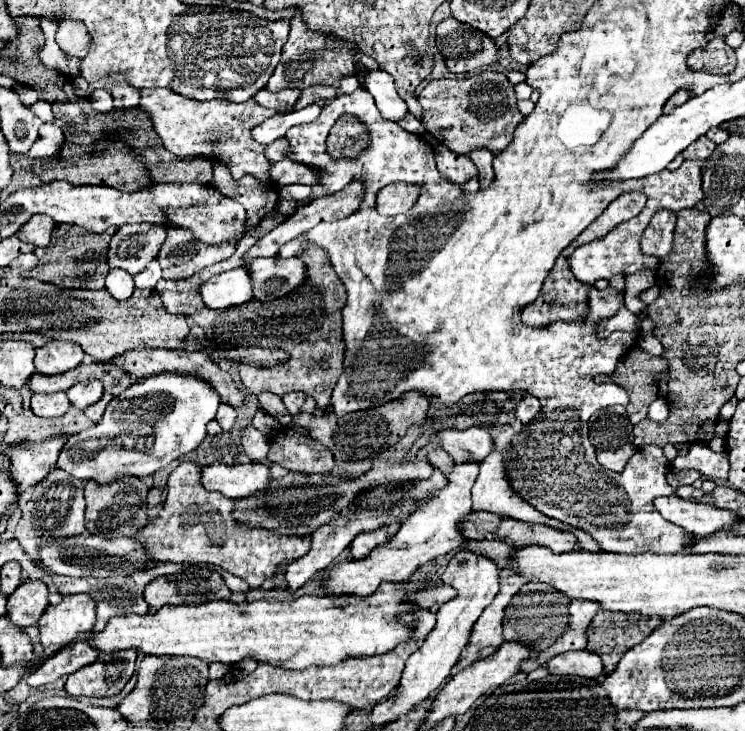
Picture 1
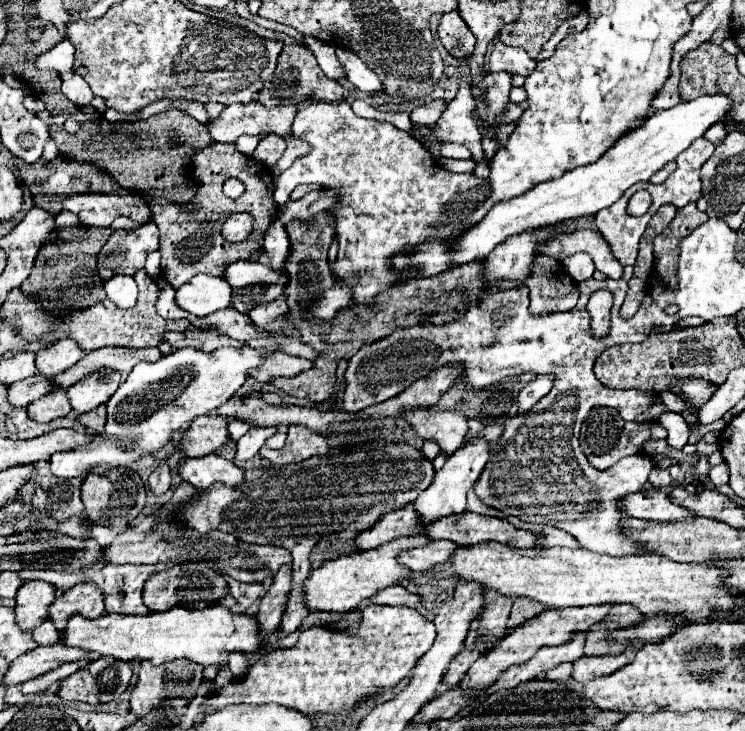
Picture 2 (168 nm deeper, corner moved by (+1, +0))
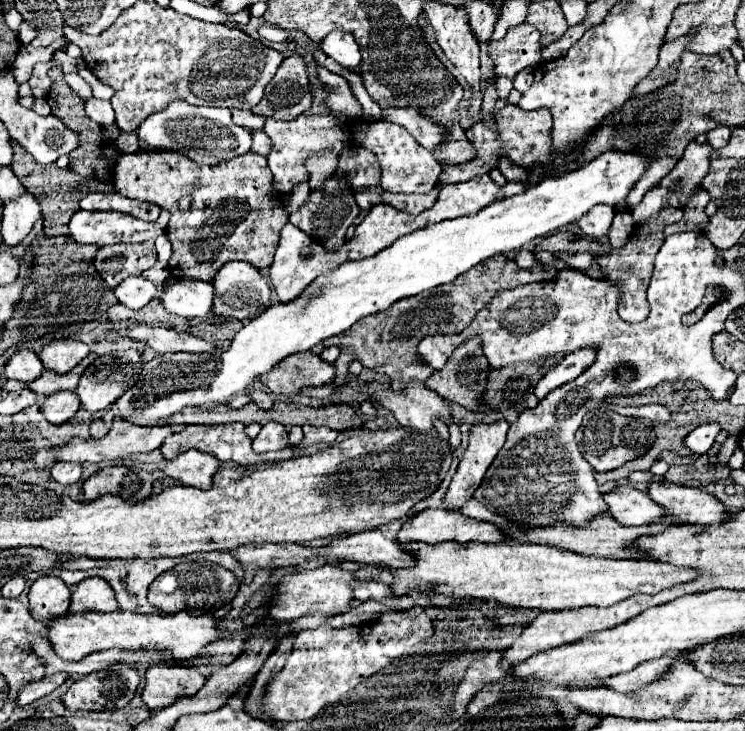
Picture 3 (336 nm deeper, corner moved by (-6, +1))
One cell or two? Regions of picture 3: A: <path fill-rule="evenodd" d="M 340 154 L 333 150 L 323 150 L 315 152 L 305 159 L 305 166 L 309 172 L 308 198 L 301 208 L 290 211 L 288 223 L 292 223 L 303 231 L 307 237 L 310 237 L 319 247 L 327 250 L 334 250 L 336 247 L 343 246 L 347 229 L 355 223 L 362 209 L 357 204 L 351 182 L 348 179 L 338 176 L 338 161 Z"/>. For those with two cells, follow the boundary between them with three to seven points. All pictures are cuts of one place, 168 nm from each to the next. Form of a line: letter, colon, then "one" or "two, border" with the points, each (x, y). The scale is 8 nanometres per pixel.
A: two, border (337, 168), (317, 188), (309, 189)

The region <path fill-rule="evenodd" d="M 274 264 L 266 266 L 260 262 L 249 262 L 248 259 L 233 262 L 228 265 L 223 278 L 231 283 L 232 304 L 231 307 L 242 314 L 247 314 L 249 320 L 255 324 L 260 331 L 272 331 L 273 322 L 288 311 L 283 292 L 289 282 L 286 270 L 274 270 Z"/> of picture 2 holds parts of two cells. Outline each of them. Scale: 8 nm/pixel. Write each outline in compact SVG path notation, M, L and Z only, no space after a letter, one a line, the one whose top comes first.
M248 259L228 265L223 278L232 286L232 308L248 314L254 307L276 301L283 295L289 276L284 269L274 270L273 265Z
M285 295L276 298L276 301L268 302L254 307L247 315L249 320L255 324L260 331L272 331L273 322L288 311Z

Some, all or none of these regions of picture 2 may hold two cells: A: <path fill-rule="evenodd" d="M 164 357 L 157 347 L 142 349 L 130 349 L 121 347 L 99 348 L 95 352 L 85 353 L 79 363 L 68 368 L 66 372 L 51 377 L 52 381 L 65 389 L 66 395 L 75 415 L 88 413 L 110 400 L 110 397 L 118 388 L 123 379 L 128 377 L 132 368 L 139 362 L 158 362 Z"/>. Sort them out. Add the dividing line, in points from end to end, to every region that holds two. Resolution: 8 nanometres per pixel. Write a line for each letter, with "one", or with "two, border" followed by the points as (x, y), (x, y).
A: two, border (122, 379), (114, 370), (103, 368), (86, 375), (65, 389)

